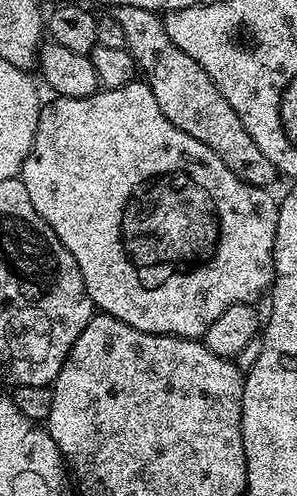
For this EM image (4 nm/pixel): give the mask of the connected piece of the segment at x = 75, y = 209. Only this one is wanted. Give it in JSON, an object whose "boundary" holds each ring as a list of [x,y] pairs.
{"boundary":[[[134,79],[122,89],[106,89],[93,93],[90,97],[57,97],[46,104],[37,120],[37,134],[33,136],[31,155],[21,164],[19,179],[31,195],[35,211],[55,231],[55,235],[71,251],[75,263],[85,280],[87,295],[94,306],[104,316],[114,317],[144,333],[160,333],[166,337],[200,338],[227,311],[227,307],[242,303],[256,302],[257,293],[273,284],[273,248],[275,247],[275,227],[277,226],[278,202],[273,201],[273,193],[260,189],[258,185],[248,185],[245,181],[215,155],[211,147],[197,137],[187,135],[175,127],[161,110],[162,102],[149,83]]]}

